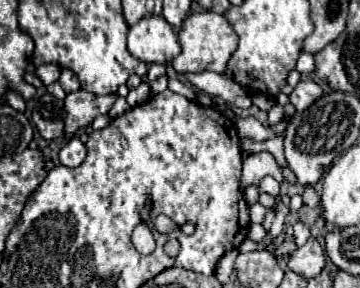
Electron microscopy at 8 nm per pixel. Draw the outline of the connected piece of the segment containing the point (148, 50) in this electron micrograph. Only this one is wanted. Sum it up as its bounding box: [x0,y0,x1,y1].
[128,16,180,64]

